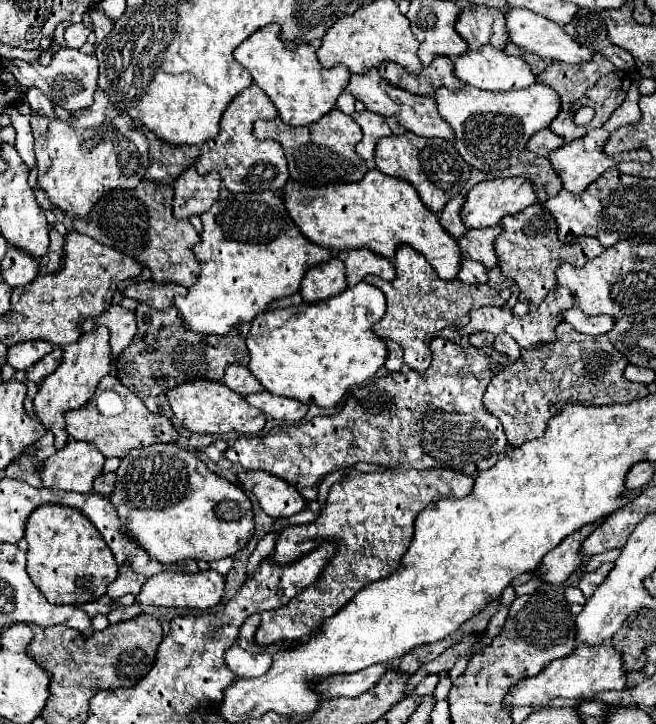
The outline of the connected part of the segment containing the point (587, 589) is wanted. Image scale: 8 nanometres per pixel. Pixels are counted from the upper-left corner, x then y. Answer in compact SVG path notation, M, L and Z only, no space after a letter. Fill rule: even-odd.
M607 562L607 564L601 564L595 572L589 572L589 574L585 574L585 576L581 578L581 582L579 582L579 590L583 592L585 598L591 598L591 594L593 594L595 588L607 578L607 574L609 574L611 568L613 568L613 564Z

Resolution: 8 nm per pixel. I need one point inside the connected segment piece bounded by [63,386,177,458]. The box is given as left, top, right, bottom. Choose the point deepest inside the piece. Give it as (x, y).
(112, 435)

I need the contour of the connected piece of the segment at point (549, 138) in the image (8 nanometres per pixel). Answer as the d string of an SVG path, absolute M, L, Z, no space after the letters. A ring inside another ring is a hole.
M545 128L545 130L541 130L541 132L537 132L537 134L533 134L533 136L529 138L527 150L535 152L535 154L539 154L539 156L549 156L549 152L555 150L555 148L559 148L563 142L565 142L565 140L563 140L561 136L553 134L551 130Z

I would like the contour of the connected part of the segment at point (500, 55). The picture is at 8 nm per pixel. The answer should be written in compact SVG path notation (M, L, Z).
M489 44L477 48L477 50L469 50L461 56L455 58L455 74L459 80L477 86L481 90L493 90L493 92L501 92L501 90L519 90L525 86L535 84L535 76L529 68L529 64L523 58L517 56L509 56L503 50L497 50Z

